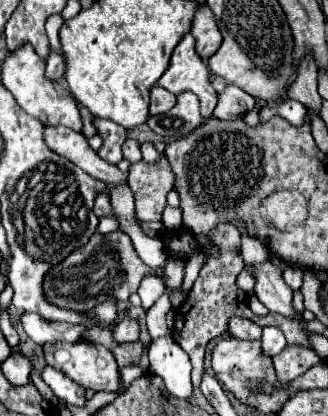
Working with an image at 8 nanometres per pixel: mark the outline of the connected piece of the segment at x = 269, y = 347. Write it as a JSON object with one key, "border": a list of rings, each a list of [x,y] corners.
{"border":[[[265,327],[263,329],[263,339],[261,339],[261,351],[267,357],[275,357],[283,347],[285,347],[285,337],[277,327]]]}

